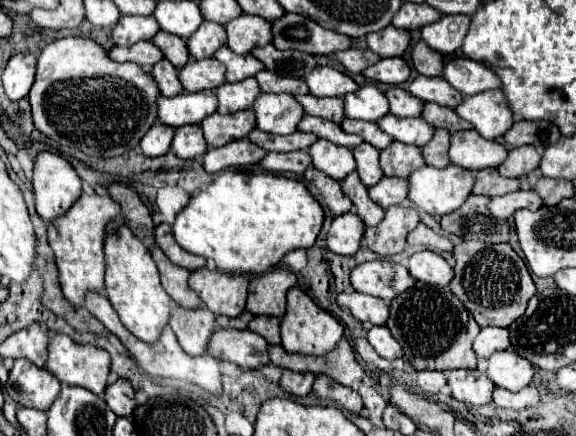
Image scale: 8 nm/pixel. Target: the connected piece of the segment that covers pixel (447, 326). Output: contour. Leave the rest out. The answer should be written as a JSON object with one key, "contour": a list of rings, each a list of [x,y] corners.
{"contour":[[[416,282],[414,288],[402,292],[398,298],[392,300],[390,320],[386,326],[390,328],[392,336],[402,344],[406,360],[416,370],[476,368],[476,354],[472,350],[472,342],[480,332],[480,326],[448,288]]]}

